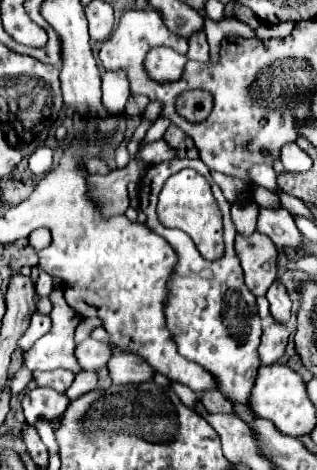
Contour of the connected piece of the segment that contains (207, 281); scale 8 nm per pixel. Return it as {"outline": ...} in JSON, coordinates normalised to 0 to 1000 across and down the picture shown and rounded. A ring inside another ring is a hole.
{"outline":[[[618,336],[618,340],[524,340],[505,349],[479,349],[479,362],[454,370],[442,383],[442,443],[454,447],[461,481],[492,494],[498,502],[517,502],[524,515],[543,523],[555,536],[555,566],[549,579],[530,596],[530,638],[524,638],[524,689],[530,702],[549,715],[549,728],[568,745],[568,753],[637,783],[650,783],[662,796],[681,800],[700,838],[726,855],[763,855],[782,860],[789,830],[801,821],[808,787],[820,779],[820,753],[814,753],[814,732],[820,732],[820,677],[808,660],[808,634],[782,621],[770,604],[770,583],[751,557],[751,545],[738,536],[738,477],[726,468],[726,430],[707,421],[694,400],[662,374],[656,353]],[[574,357],[612,357],[631,366],[669,396],[669,413],[694,438],[700,468],[707,468],[707,545],[688,553],[650,553],[631,545],[618,532],[606,506],[568,489],[536,489],[498,472],[492,460],[492,430],[498,413],[543,370],[555,370]]]}

